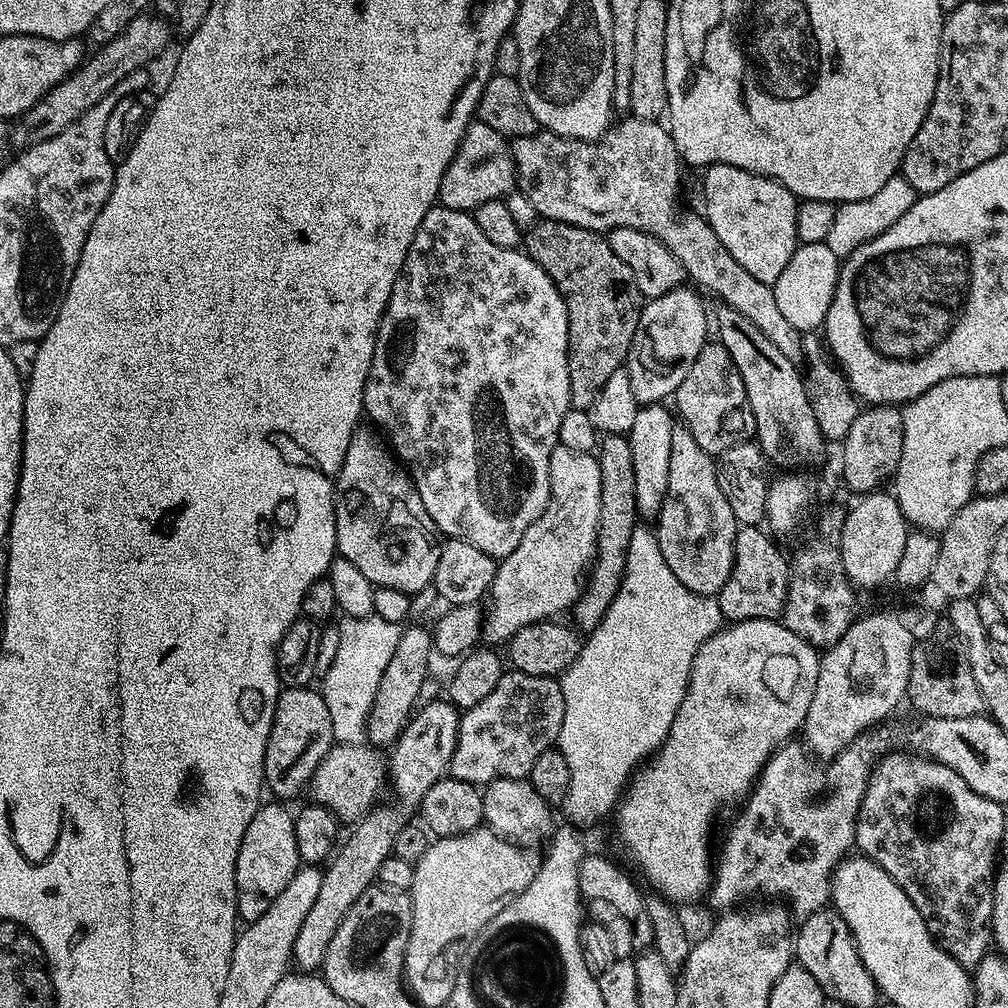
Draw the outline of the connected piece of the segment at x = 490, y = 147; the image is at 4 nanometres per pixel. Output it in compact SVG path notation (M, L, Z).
M473 119L472 123L468 125L466 134L462 138L450 166L446 166L446 174L442 174L442 186L438 200L443 207L450 210L471 213L478 206L482 206L482 202L507 197L508 193L517 187L517 184L516 160L512 156L511 143L505 136L498 134L498 130L486 126L486 122Z

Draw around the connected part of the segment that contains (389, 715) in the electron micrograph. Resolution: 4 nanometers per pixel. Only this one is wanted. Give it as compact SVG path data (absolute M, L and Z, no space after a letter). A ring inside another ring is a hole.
M411 624L401 631L394 655L382 673L382 682L378 682L378 694L374 694L374 706L370 706L368 715L366 740L369 745L391 746L396 743L412 719L417 707L416 699L424 688L424 679L428 676L428 659L434 656L433 633L420 624Z

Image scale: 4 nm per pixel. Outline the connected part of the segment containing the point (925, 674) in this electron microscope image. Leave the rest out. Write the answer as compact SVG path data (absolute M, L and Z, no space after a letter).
M940 618L936 633L925 644L913 643L906 700L924 718L966 718L981 715L985 711L984 699L974 682L974 674L970 674L970 662L966 662L957 644L954 626L946 618Z

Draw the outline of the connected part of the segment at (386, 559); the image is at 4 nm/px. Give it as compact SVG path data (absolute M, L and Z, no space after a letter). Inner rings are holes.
M357 427L350 438L346 458L342 458L340 473L336 475L336 551L354 562L354 566L358 566L376 588L417 594L432 584L444 540L434 518L426 514L426 506L422 506L422 498L412 483L411 475L402 467L385 437L375 427L364 427Z

